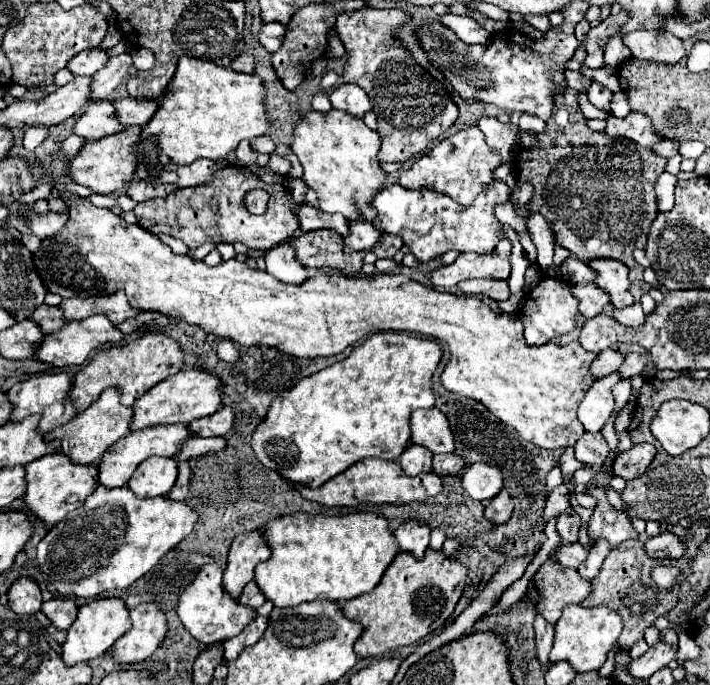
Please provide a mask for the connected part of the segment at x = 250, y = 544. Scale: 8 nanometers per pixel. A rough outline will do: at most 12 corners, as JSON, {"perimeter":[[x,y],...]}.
{"perimeter":[[259,530],[237,534],[223,586],[239,598],[259,562],[271,556]]}

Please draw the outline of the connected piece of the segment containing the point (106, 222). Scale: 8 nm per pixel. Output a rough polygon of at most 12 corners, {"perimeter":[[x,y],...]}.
{"perimeter":[[65,192],[35,266],[241,346],[329,358],[443,340],[441,384],[523,440],[575,446],[597,356],[401,274],[283,284]]}

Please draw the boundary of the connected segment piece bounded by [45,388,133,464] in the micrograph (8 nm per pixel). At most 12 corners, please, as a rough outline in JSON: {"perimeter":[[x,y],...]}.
{"perimeter":[[107,388],[67,426],[59,440],[73,464],[97,464],[129,434],[133,408]]}

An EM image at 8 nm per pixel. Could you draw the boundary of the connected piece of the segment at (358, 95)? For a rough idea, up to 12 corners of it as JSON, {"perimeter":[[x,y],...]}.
{"perimeter":[[355,84],[331,92],[335,110],[363,118],[371,110],[369,96]]}

